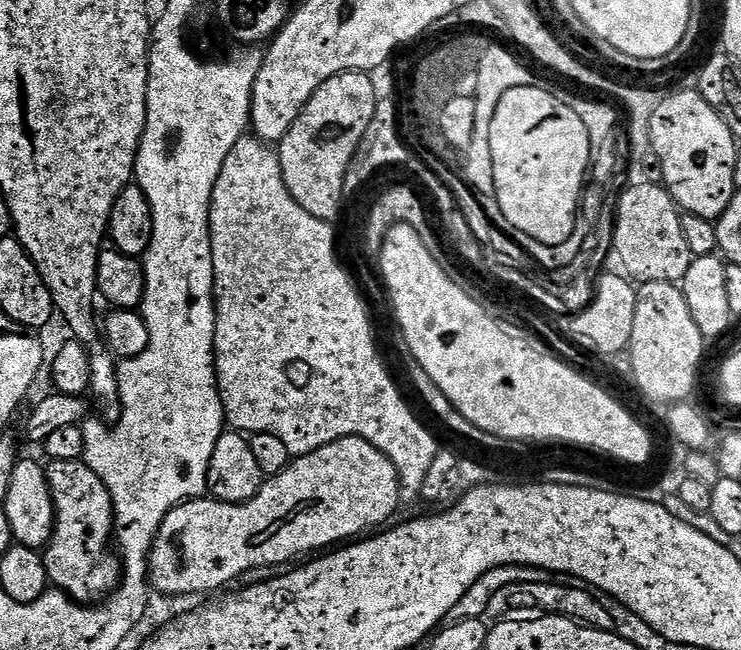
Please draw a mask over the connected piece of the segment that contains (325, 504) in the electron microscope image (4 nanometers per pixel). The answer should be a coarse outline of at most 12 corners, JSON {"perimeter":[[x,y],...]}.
{"perimeter":[[360,436],[295,457],[245,504],[193,498],[150,584],[219,593],[387,525],[390,458]]}

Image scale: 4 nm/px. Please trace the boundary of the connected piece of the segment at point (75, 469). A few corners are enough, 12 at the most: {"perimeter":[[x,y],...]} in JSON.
{"perimeter":[[83,460],[51,461],[48,583],[86,605],[114,540],[112,499]]}

